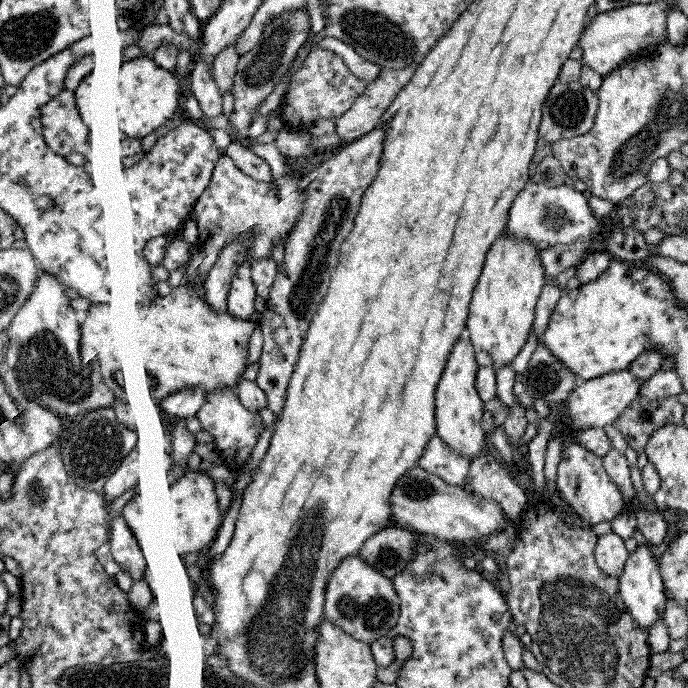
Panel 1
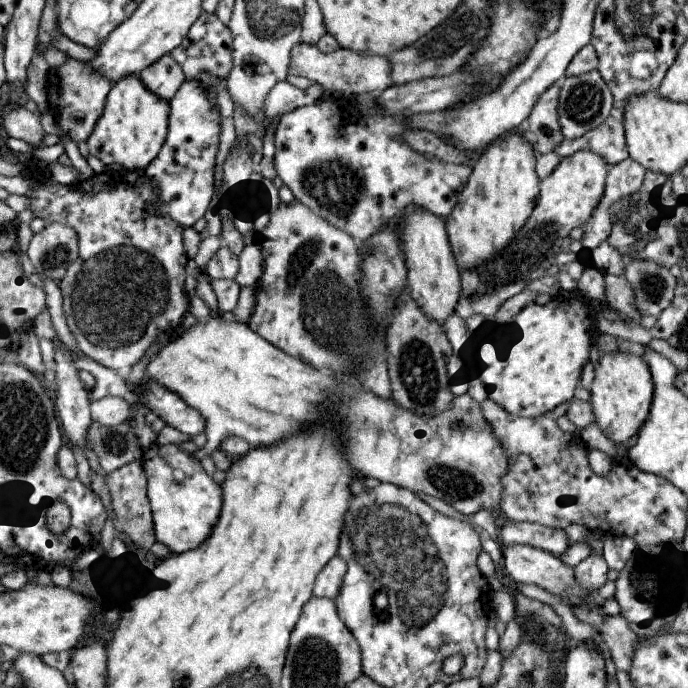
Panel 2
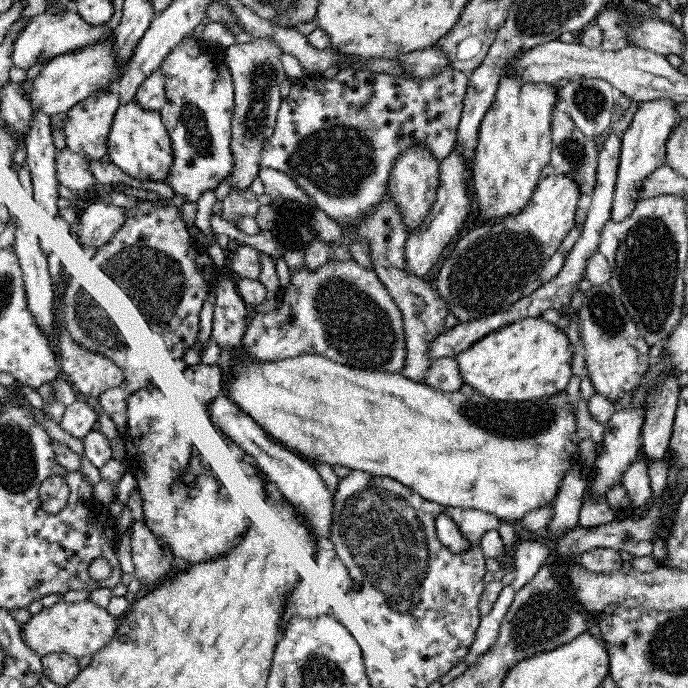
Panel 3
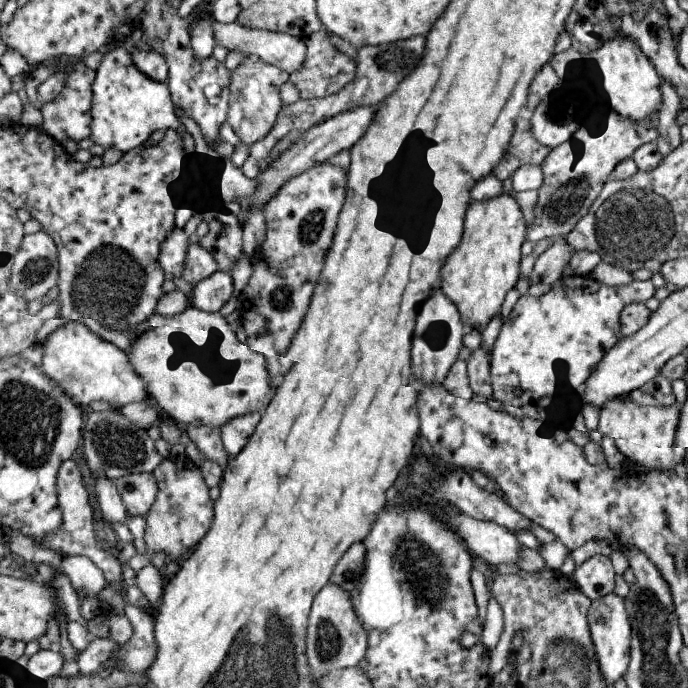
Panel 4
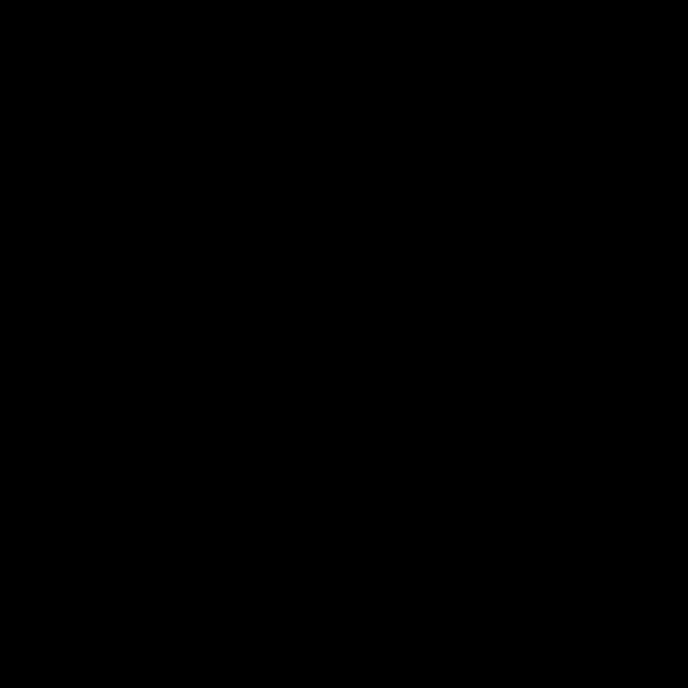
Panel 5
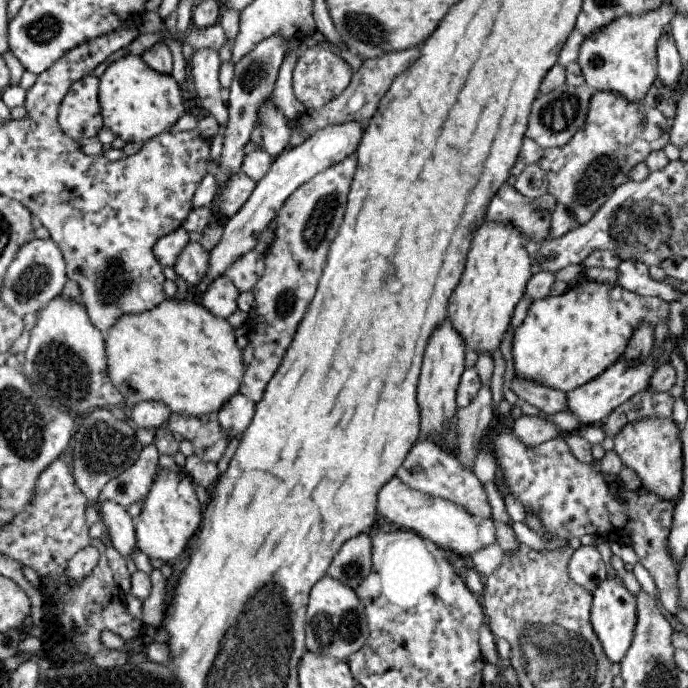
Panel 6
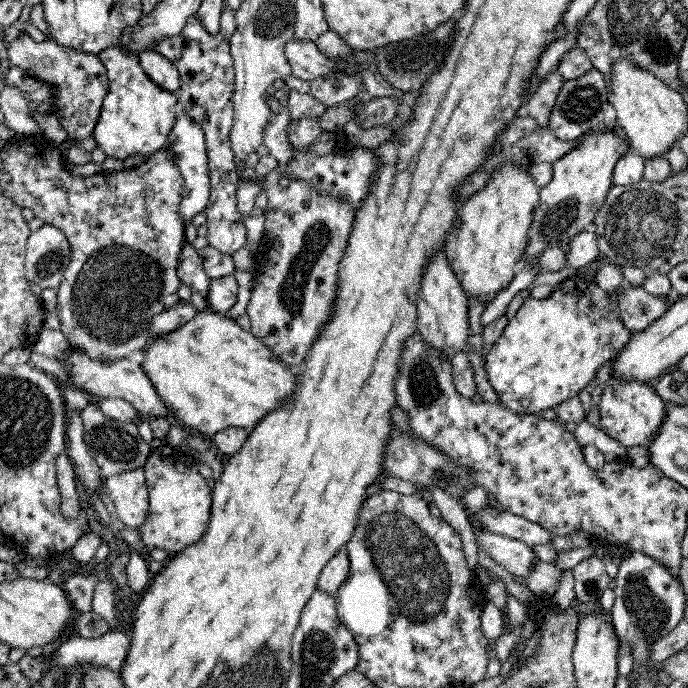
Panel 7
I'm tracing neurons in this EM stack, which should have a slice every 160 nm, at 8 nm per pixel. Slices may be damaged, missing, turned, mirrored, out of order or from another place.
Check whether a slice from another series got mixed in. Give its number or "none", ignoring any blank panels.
none

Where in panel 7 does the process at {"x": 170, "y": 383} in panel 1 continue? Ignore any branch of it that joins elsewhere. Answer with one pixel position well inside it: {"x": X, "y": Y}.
{"x": 210, "y": 373}

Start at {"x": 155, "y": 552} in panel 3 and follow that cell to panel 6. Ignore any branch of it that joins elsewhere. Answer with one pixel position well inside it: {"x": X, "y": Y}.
{"x": 130, "y": 487}

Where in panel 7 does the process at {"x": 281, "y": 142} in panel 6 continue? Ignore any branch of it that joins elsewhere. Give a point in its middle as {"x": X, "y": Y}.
{"x": 263, "y": 25}

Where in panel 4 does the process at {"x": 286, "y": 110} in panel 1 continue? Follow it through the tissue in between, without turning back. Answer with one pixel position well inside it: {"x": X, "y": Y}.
{"x": 324, "y": 71}

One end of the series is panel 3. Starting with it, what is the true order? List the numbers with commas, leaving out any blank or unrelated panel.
3, 2, 7, 4, 6, 1

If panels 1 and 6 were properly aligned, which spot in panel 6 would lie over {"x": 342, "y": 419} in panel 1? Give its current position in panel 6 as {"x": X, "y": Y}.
{"x": 321, "y": 426}

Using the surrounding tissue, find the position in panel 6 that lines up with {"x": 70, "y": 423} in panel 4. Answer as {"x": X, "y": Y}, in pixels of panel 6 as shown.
{"x": 63, "y": 422}

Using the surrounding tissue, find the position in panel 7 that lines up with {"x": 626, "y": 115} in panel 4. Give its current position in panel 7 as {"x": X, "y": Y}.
{"x": 633, "y": 116}

